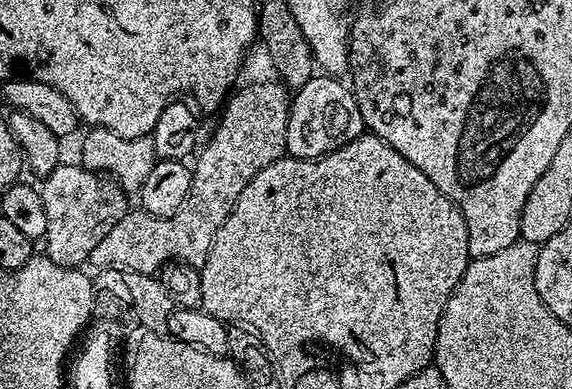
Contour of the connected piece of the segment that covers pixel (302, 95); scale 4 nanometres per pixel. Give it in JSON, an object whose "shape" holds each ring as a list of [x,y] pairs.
{"shape":[[[316,73],[311,79],[295,88],[288,104],[286,125],[287,154],[294,159],[321,159],[342,145],[365,134],[364,118],[351,90],[340,84],[339,78]]]}

